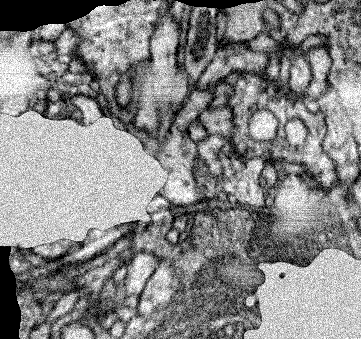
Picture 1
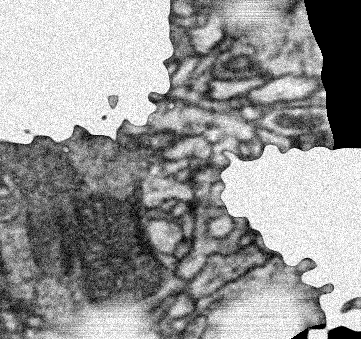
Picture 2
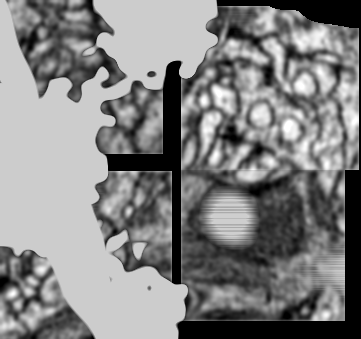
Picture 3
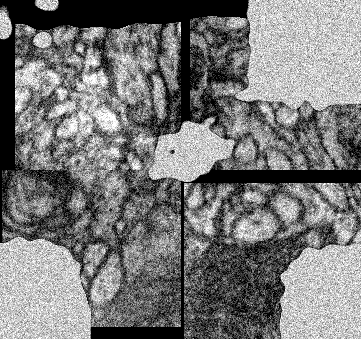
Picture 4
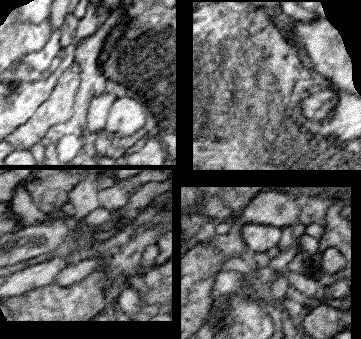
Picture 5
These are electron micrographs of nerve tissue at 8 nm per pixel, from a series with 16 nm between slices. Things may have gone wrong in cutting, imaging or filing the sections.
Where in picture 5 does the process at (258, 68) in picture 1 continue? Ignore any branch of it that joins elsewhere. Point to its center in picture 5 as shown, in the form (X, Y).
(25, 209)

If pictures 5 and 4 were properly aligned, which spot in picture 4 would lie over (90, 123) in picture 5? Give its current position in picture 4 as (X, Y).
(283, 195)

